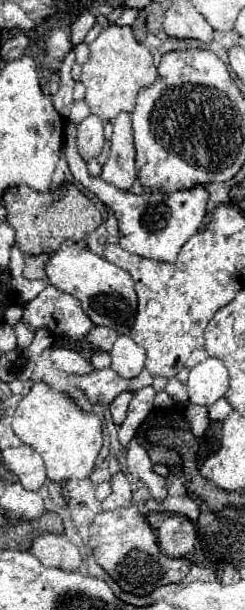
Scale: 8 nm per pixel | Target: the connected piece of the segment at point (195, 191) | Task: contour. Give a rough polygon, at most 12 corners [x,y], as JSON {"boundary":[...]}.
{"boundary":[[75,125],[63,149],[73,179],[119,221],[119,245],[175,261],[197,233],[203,185],[135,195],[87,171]]}

